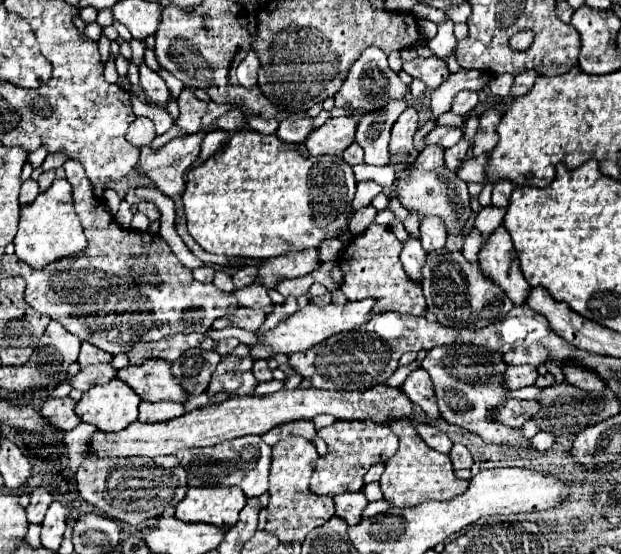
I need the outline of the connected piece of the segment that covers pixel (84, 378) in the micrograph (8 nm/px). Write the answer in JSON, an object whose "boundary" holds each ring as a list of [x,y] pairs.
{"boundary":[[[94,364],[94,366],[80,368],[80,372],[76,376],[68,376],[66,382],[76,390],[86,392],[96,384],[110,382],[114,378],[114,374],[116,374],[116,368],[112,364]]]}

